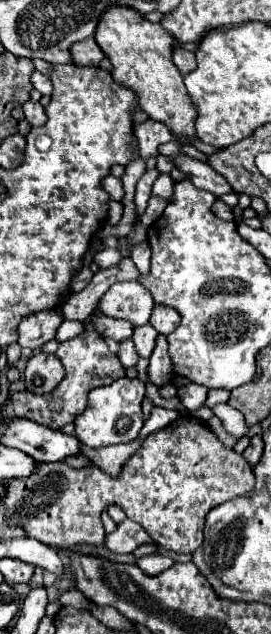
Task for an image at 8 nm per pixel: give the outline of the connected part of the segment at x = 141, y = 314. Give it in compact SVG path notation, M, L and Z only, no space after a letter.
M138 281L114 283L98 303L98 311L108 317L126 319L134 327L146 325L152 309L154 301L150 297L150 291L146 291L146 287Z

